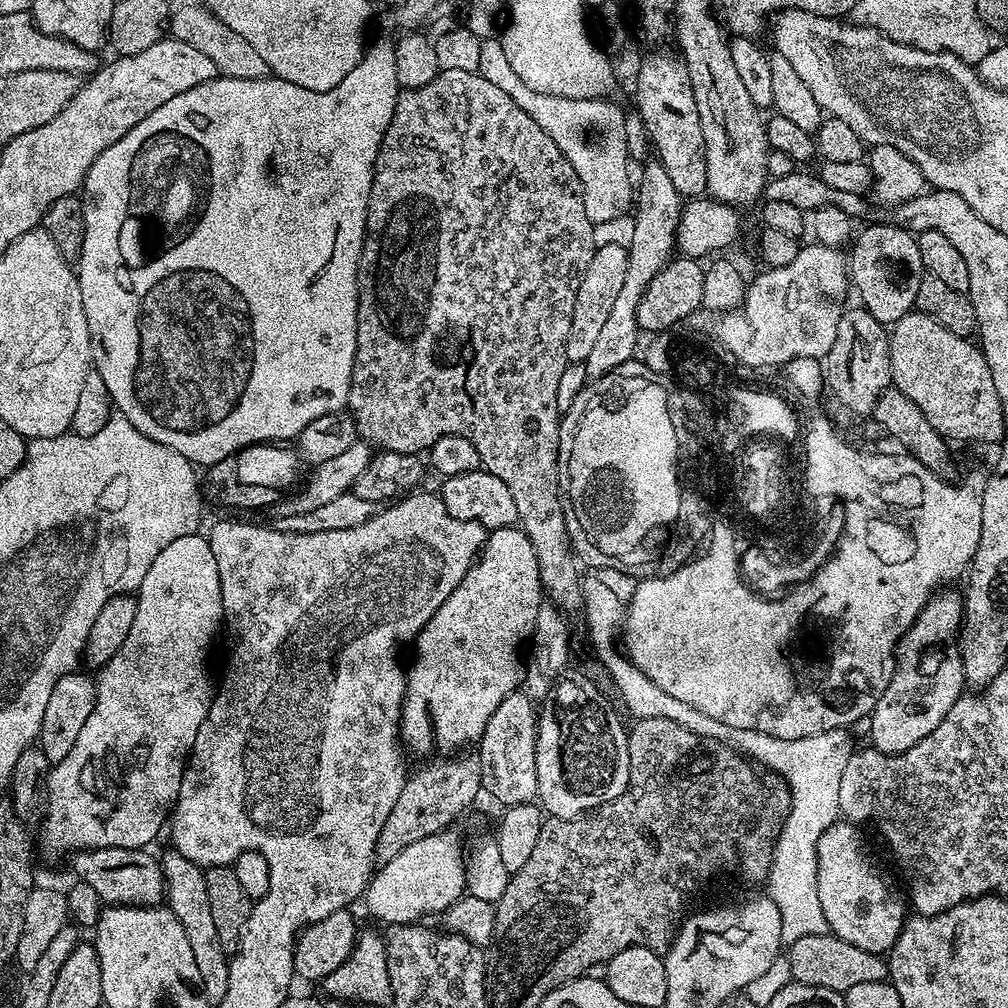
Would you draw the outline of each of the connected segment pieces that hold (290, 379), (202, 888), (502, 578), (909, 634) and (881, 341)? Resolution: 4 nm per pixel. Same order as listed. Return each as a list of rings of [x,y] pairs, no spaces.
[[[390,39],[371,41],[370,47],[364,56],[334,86],[334,90],[315,92],[306,90],[303,86],[294,86],[294,82],[286,82],[282,78],[271,74],[262,78],[230,78],[229,76],[217,75],[210,82],[202,82],[202,86],[194,86],[194,90],[186,90],[186,94],[178,94],[170,98],[170,102],[162,102],[158,110],[146,114],[126,138],[118,138],[110,150],[102,150],[90,166],[82,185],[82,199],[84,201],[84,237],[82,238],[82,254],[76,268],[76,277],[82,290],[82,306],[86,310],[86,326],[90,330],[90,346],[92,349],[92,362],[94,370],[102,374],[102,382],[106,382],[106,390],[110,390],[110,398],[115,411],[124,416],[142,434],[146,434],[154,442],[162,446],[170,446],[178,454],[187,458],[193,466],[207,466],[214,462],[222,462],[222,458],[235,456],[240,449],[251,444],[263,444],[265,442],[288,442],[288,439],[299,437],[300,431],[314,418],[322,418],[322,414],[339,412],[348,403],[348,391],[350,390],[350,374],[354,366],[354,354],[356,353],[356,315],[358,314],[358,298],[356,297],[356,275],[360,265],[360,255],[364,245],[364,227],[366,226],[366,214],[368,213],[368,199],[370,198],[370,186],[372,185],[372,171],[378,158],[378,150],[382,146],[382,138],[390,126],[390,118],[394,114],[396,100],[401,94],[398,74],[394,71],[394,44]]]
[[[168,850],[160,860],[160,868],[164,872],[164,891],[166,907],[182,922],[182,930],[186,930],[186,939],[190,941],[190,951],[194,953],[194,963],[198,965],[198,978],[204,997],[209,1005],[219,1006],[226,996],[229,953],[222,950],[222,942],[218,942],[218,930],[214,926],[214,914],[210,911],[210,898],[206,894],[206,878],[204,869],[199,868],[190,858],[182,858],[175,850]]]
[[[518,526],[511,528],[494,528],[487,533],[484,546],[480,550],[479,556],[470,566],[470,570],[458,582],[454,594],[438,606],[438,610],[426,622],[426,626],[416,635],[414,647],[416,653],[412,656],[412,665],[409,663],[406,668],[406,679],[404,682],[404,705],[400,711],[400,738],[405,749],[408,748],[441,748],[441,753],[452,754],[457,750],[464,750],[467,744],[475,745],[482,738],[486,730],[486,722],[490,722],[490,714],[498,710],[498,702],[506,698],[506,694],[517,691],[521,687],[522,681],[526,676],[526,668],[522,663],[522,652],[520,656],[520,647],[525,647],[526,641],[531,637],[532,627],[536,621],[537,610],[542,603],[542,589],[540,587],[540,575],[538,574],[538,558],[534,554],[534,546],[530,546],[530,538]]]
[[[940,590],[925,604],[911,626],[905,630],[896,646],[896,669],[890,686],[874,706],[871,747],[887,756],[910,750],[926,734],[930,734],[946,718],[950,706],[965,691],[964,671],[958,633],[962,623],[962,596],[957,592]]]
[[[863,306],[841,311],[838,334],[834,334],[834,346],[823,357],[822,367],[827,391],[836,395],[836,400],[848,412],[856,416],[871,417],[879,396],[893,387],[892,367],[888,342],[890,332]]]

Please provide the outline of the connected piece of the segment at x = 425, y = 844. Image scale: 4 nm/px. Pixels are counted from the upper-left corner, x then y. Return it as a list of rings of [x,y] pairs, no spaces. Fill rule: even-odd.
[[[445,830],[438,834],[430,834],[430,838],[418,838],[418,842],[412,843],[410,846],[406,846],[406,850],[402,850],[402,854],[394,854],[394,858],[383,861],[375,869],[374,875],[368,882],[368,887],[365,888],[362,897],[362,904],[368,907],[368,912],[376,920],[381,920],[381,925],[387,926],[390,924],[414,924],[423,921],[423,916],[432,916],[435,914],[442,914],[447,910],[454,902],[458,902],[461,896],[465,895],[468,883],[466,882],[466,870],[464,869],[464,861],[466,859],[465,853],[462,851],[462,844],[460,848],[460,836],[456,833],[456,830]]]

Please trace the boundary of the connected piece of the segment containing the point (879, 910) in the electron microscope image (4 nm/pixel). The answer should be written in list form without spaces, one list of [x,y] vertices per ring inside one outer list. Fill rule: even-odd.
[[[837,822],[824,831],[818,842],[818,898],[826,914],[828,931],[843,942],[879,954],[891,952],[906,919],[905,901],[888,889],[880,872],[864,853],[861,829],[855,824]]]

